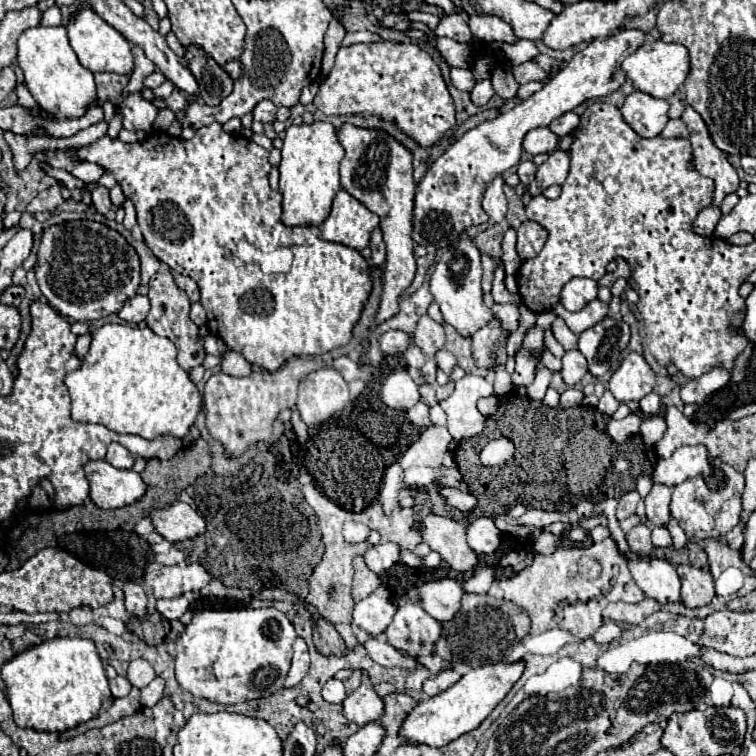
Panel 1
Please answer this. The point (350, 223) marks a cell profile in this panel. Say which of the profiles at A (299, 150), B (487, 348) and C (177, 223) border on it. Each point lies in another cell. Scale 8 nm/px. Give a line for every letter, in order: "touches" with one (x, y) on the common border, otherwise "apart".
A: touches (330, 208)
B: apart
C: touches (336, 241)

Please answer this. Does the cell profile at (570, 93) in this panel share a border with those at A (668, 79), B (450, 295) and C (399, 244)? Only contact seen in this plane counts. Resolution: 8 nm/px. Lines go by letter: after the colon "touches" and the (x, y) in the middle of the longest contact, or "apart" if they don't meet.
A: touches (627, 56)
B: touches (451, 245)
C: touches (412, 213)

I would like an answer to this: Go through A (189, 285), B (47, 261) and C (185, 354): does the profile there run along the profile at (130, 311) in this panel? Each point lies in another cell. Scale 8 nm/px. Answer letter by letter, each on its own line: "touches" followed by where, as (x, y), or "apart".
A: apart
B: touches (125, 301)
C: touches (149, 308)

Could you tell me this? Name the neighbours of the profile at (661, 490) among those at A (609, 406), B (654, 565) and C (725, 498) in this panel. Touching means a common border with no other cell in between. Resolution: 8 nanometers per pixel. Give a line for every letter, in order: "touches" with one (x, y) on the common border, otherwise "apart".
A: apart
B: apart
C: touches (670, 502)

